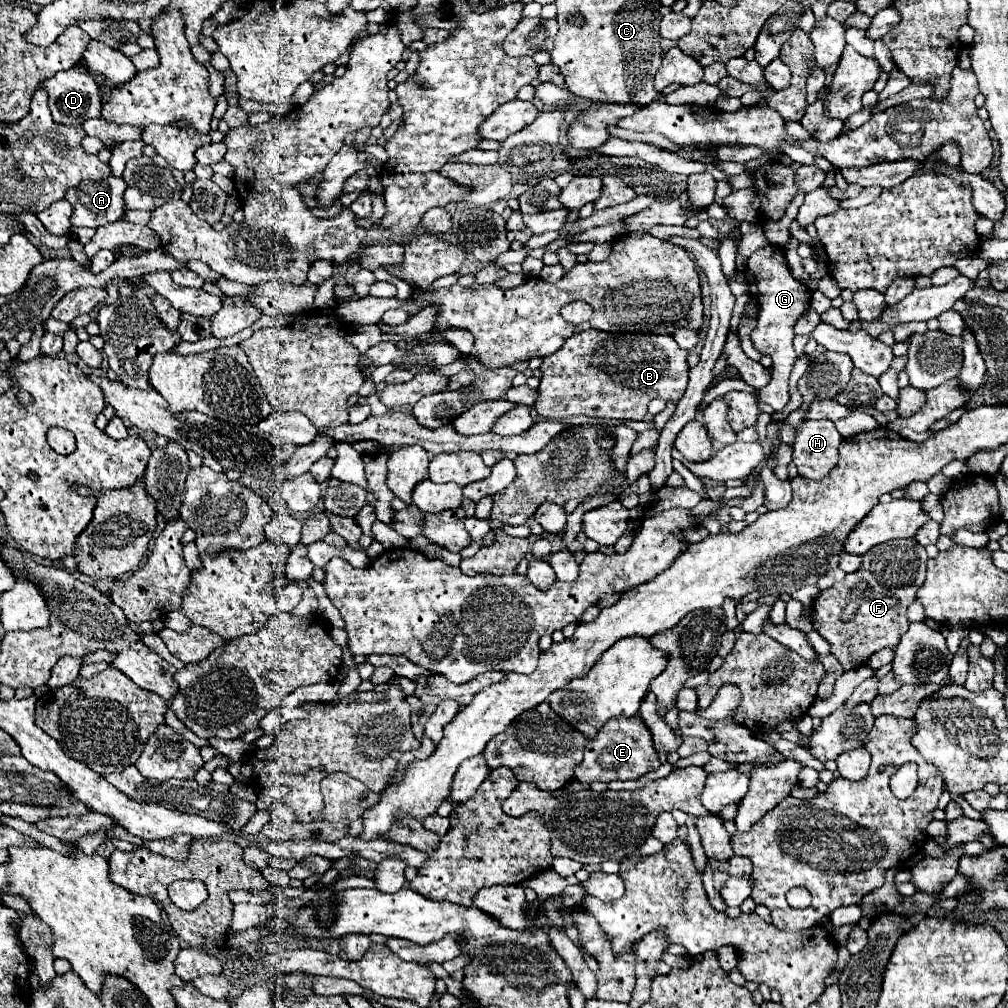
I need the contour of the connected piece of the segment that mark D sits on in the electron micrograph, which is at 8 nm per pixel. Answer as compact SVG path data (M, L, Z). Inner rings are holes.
M80 64L54 74L42 82L48 92L52 118L66 126L78 126L90 118L100 118L98 86L86 68Z

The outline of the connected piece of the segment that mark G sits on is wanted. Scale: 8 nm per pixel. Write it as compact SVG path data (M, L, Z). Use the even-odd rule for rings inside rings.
M770 242L748 258L746 274L748 274L746 276L748 278L748 292L760 306L758 324L754 328L752 342L754 342L756 350L772 356L772 378L770 378L768 386L762 388L760 402L772 406L774 412L782 412L790 400L788 376L790 376L792 366L798 358L798 354L794 352L794 346L792 346L792 340L794 340L792 326L810 308L810 290L802 282L798 282L796 278L790 276L782 248L772 246Z

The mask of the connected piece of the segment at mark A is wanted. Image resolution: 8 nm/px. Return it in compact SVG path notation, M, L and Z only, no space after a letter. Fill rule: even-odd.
M106 176L100 180L84 180L78 186L72 186L66 192L66 200L74 206L72 214L72 226L88 226L88 228L100 228L110 222L116 222L124 216L124 194L126 182L116 176Z

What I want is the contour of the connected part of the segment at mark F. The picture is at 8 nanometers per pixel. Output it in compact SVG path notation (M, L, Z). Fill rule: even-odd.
M914 538L894 540L876 546L876 572L874 561L866 560L870 569L862 565L856 572L846 574L842 582L820 592L812 610L812 624L818 634L830 642L834 656L842 662L844 670L864 664L874 652L882 648L896 648L900 636L908 630L906 608L916 600L916 590L924 584L928 554Z

